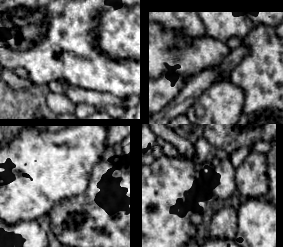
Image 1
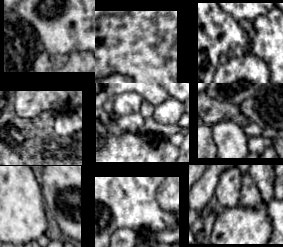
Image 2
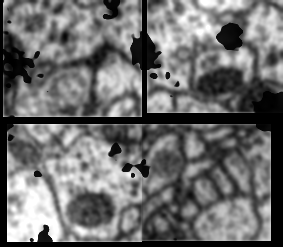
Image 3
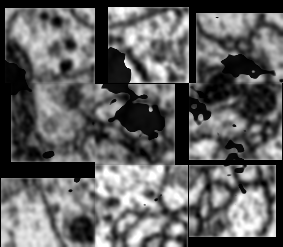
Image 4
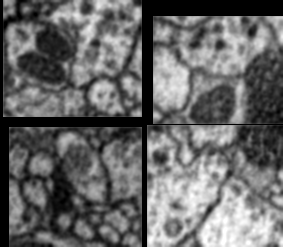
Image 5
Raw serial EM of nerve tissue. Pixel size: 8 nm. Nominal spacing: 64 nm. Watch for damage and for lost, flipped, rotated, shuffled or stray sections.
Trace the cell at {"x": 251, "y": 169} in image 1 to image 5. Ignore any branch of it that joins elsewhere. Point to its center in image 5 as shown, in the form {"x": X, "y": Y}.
{"x": 14, "y": 164}

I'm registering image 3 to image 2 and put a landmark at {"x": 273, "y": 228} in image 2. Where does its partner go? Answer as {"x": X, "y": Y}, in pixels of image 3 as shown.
{"x": 256, "y": 228}

